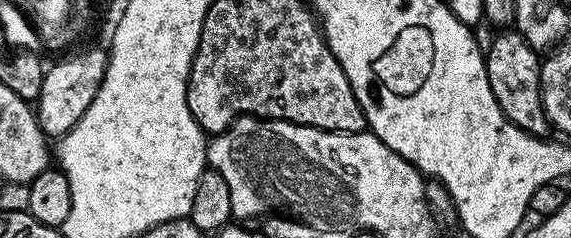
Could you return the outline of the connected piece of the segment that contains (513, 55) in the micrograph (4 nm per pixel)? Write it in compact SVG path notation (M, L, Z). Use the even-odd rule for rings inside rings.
M503 30L494 35L491 50L485 55L488 84L509 122L534 136L548 135L551 127L541 104L541 60L535 49L516 30Z

